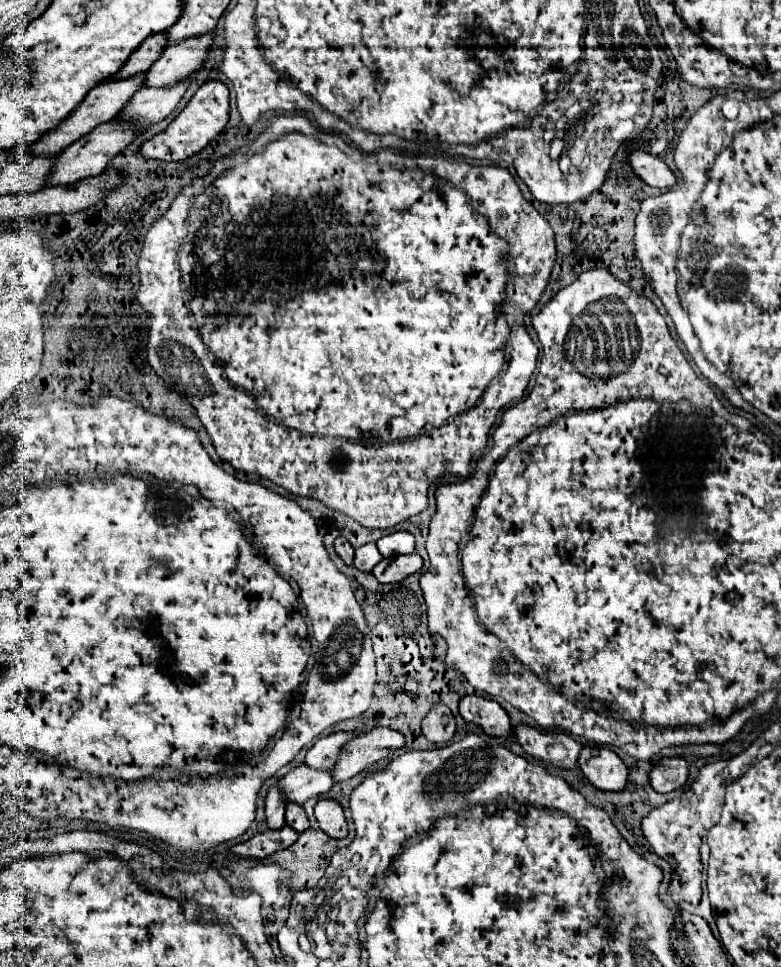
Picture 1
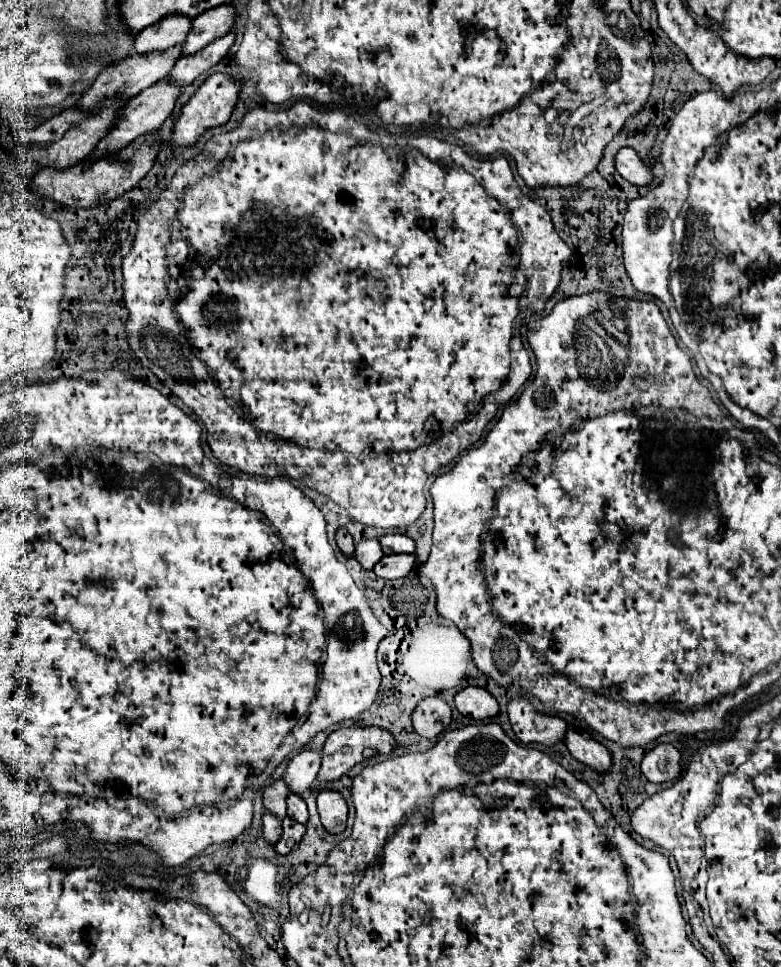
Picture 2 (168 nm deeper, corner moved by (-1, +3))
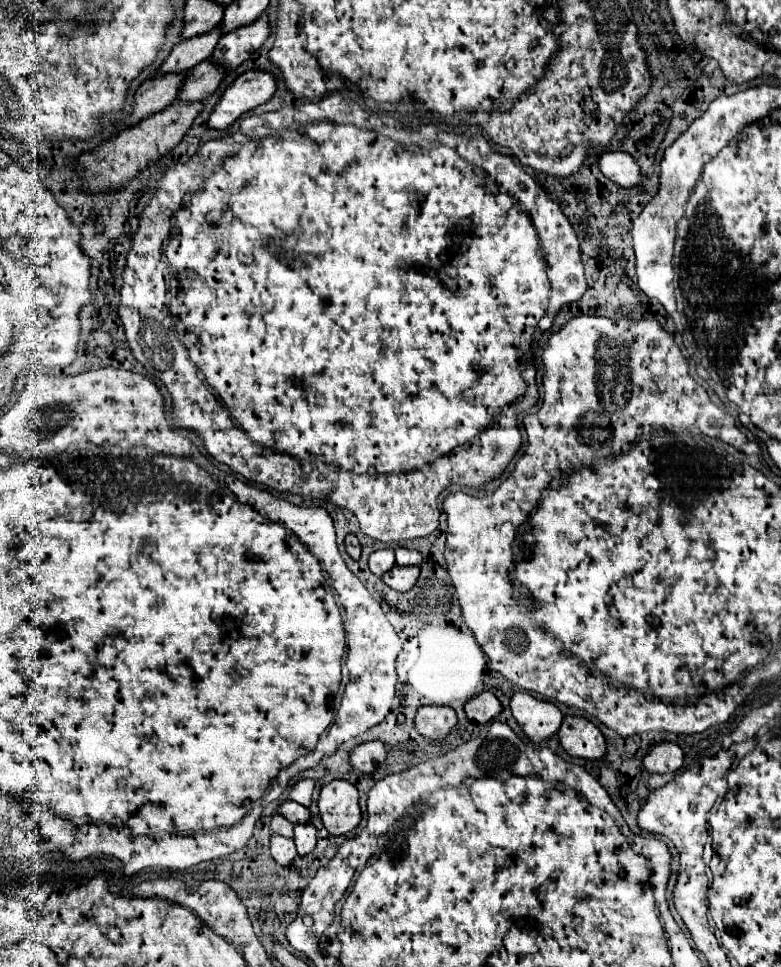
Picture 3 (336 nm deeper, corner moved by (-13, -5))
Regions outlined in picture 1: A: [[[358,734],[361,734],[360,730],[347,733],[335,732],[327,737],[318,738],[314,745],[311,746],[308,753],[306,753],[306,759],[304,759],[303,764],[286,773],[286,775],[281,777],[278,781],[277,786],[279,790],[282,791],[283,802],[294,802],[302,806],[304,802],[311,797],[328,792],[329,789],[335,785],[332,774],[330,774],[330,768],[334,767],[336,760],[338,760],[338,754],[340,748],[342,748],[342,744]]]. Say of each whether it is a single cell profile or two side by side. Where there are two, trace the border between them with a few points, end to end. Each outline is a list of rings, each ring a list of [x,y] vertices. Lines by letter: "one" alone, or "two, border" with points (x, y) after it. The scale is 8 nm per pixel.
A: two, border (302, 764), (319, 770), (329, 770)

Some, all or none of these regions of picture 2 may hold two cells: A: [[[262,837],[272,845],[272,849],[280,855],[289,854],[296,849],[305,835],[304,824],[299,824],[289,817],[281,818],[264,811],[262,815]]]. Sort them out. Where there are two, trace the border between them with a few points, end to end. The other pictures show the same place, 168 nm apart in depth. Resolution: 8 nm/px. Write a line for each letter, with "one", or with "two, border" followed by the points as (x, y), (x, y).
A: two, border (282, 818), (281, 835), (274, 845)

